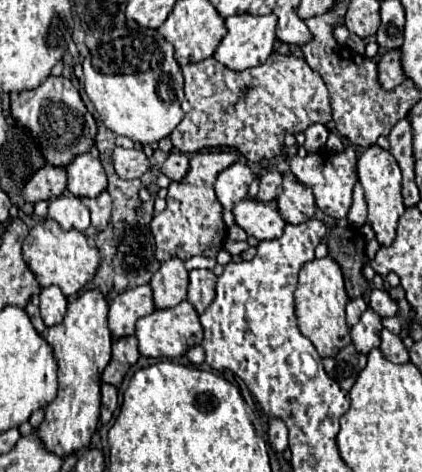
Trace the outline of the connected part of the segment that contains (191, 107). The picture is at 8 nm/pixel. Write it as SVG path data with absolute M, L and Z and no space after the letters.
M271 52L267 62L241 72L223 66L215 58L207 58L197 64L187 64L181 70L185 78L185 118L171 132L171 140L173 146L183 154L199 152L203 148L213 148L213 146L233 146L247 160L261 162L265 158L269 160L281 154L285 134L299 134L305 132L315 122L327 124L331 120L327 86L321 74L311 70L303 58Z

